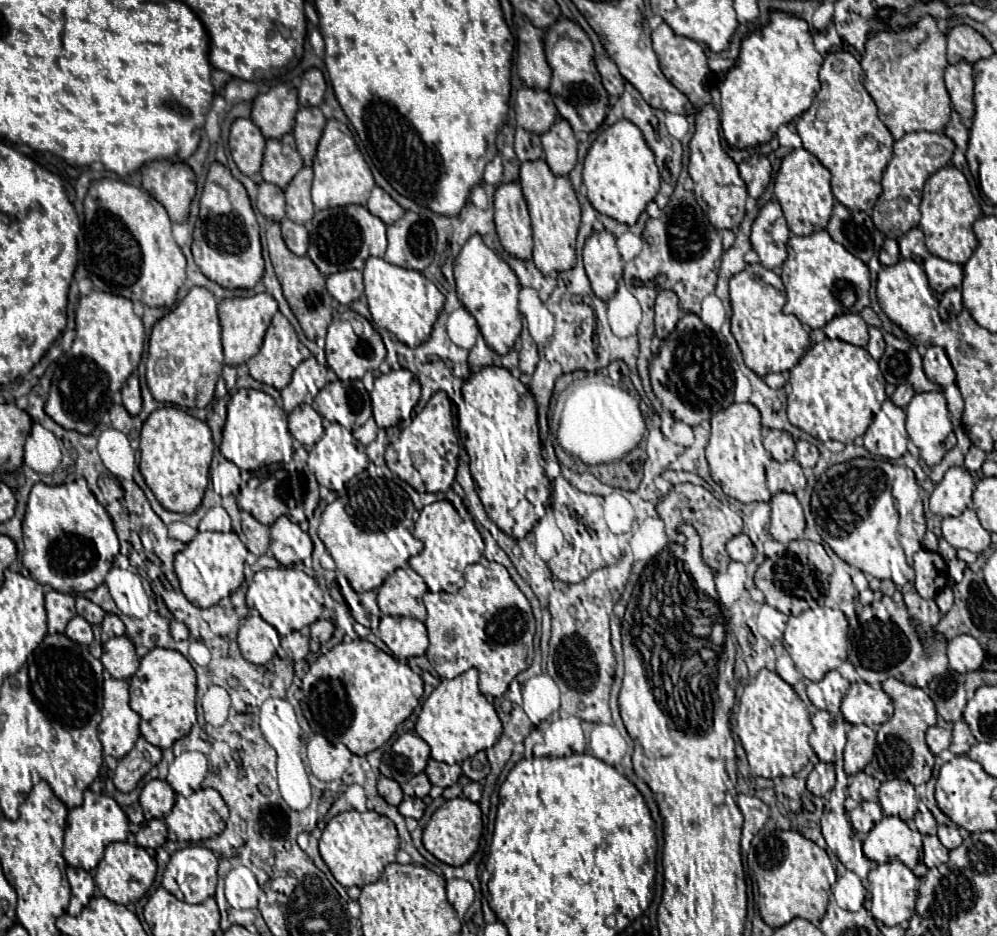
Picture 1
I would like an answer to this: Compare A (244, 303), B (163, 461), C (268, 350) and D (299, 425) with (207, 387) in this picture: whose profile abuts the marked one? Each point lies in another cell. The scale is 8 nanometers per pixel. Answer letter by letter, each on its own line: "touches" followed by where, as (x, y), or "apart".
A: touches (220, 333)
B: touches (176, 405)
C: apart
D: apart

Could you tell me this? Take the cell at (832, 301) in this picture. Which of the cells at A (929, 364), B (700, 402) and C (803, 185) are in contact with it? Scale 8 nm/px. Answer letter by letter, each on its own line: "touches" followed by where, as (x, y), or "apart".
A: apart
B: apart
C: touches (807, 234)

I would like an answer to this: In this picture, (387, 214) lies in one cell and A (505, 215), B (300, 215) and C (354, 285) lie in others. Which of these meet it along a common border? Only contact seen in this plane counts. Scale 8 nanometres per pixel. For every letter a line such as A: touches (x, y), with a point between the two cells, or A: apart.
A: apart
B: apart
C: apart

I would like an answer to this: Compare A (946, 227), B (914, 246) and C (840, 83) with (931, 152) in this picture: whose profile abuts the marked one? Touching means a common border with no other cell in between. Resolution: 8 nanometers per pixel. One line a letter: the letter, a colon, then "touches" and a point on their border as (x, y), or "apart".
A: touches (922, 191)
B: touches (906, 231)
C: touches (881, 177)

